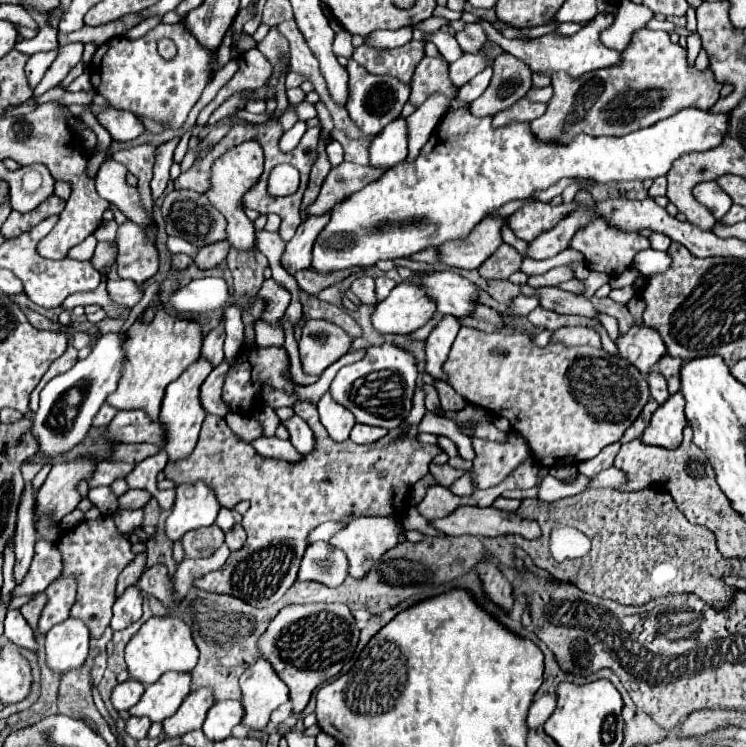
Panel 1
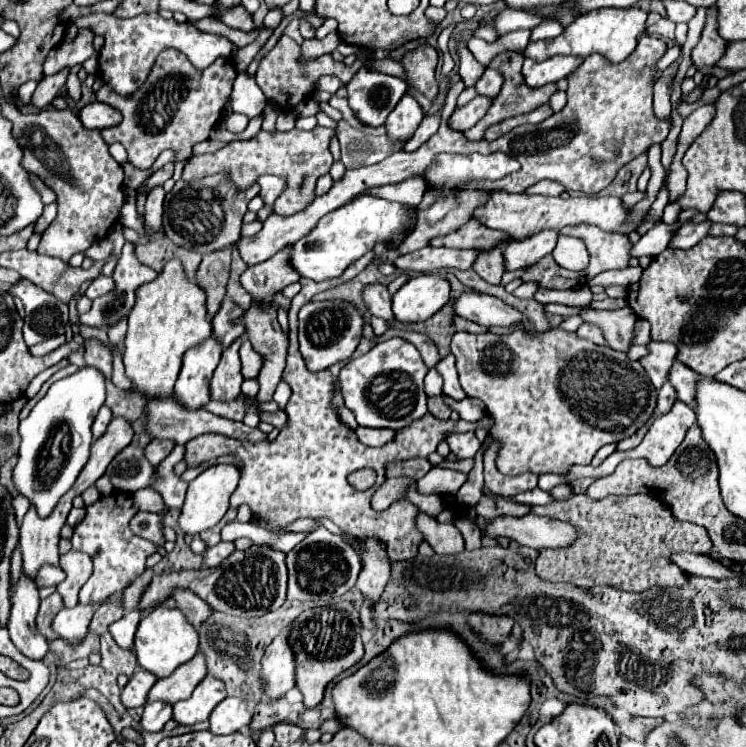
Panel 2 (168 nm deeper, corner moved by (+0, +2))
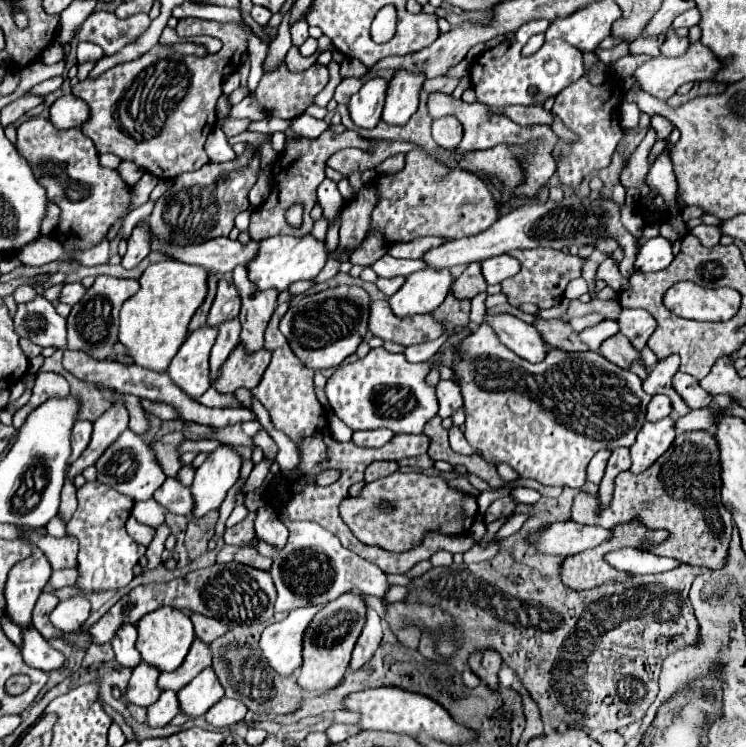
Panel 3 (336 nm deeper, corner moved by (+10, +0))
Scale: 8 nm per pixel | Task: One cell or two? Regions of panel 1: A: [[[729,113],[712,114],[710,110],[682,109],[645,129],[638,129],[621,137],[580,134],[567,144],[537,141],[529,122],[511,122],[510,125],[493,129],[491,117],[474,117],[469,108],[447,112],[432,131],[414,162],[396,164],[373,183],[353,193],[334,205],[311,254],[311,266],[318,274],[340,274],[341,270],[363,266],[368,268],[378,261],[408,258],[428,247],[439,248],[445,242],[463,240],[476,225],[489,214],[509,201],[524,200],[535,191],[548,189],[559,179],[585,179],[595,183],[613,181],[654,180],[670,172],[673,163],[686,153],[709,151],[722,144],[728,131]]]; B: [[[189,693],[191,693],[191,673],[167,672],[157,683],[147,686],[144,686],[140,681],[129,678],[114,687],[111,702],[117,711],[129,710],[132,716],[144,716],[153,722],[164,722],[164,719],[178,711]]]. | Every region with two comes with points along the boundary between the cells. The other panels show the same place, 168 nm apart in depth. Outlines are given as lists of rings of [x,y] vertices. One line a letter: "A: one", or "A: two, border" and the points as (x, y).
A: one
B: two, border (145, 686), (140, 698), (128, 709)

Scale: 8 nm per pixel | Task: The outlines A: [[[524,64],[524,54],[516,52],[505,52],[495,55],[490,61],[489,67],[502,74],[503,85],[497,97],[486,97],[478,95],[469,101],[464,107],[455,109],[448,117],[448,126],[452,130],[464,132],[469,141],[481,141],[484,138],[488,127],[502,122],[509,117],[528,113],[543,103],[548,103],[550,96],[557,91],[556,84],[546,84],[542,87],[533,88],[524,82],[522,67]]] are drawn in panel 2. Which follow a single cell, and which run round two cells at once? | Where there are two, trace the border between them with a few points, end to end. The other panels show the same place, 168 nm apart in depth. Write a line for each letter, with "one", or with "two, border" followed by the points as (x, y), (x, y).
A: two, border (494, 98), (483, 116), (464, 132)

